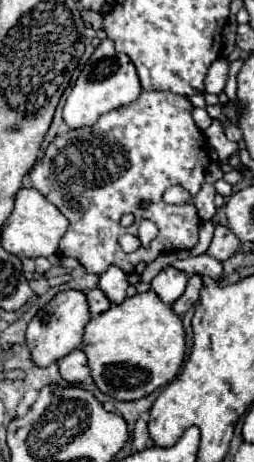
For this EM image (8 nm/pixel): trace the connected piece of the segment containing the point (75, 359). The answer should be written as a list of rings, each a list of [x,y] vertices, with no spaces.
[[[74,349],[72,353],[68,353],[66,357],[62,357],[58,361],[60,373],[68,383],[80,383],[90,375],[90,367],[88,367],[88,357],[82,349]]]

